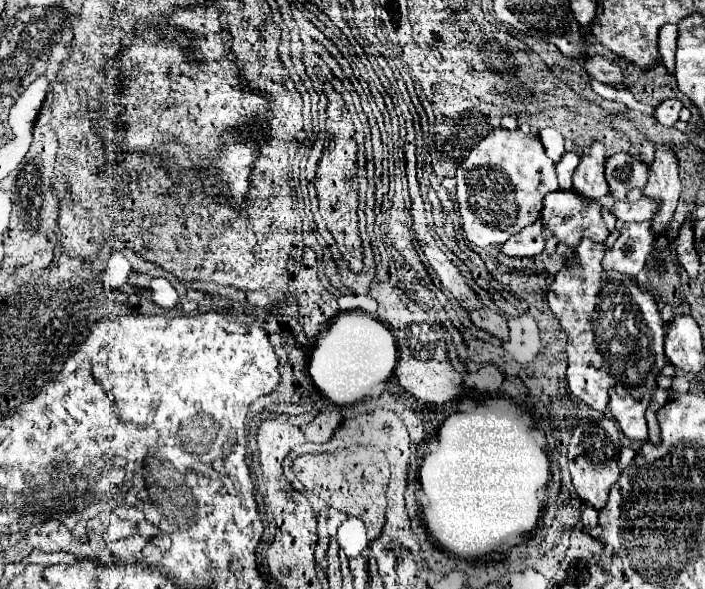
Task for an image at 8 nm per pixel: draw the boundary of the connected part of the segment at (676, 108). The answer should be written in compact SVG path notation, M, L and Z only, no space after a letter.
M672 98L672 100L664 100L658 108L656 108L656 122L660 122L662 126L674 126L678 122L678 114L682 110L682 102Z

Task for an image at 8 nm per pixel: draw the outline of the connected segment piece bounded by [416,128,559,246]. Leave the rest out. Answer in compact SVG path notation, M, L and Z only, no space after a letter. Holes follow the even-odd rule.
M492 130L486 140L480 140L466 160L456 166L454 178L444 182L444 176L434 176L434 172L418 176L418 202L430 204L432 210L436 204L452 204L462 216L464 232L474 244L504 244L506 238L520 232L524 226L540 220L542 200L548 192L558 190L559 184L554 162L546 156L540 138L524 134L520 130ZM452 188L456 190L450 198Z

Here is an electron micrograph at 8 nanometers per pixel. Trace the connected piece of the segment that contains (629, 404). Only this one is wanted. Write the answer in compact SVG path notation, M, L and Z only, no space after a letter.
M614 388L608 394L610 394L608 408L616 418L616 422L620 424L622 432L628 438L634 438L640 442L648 440L648 426L646 426L644 412L648 408L650 394L644 394L642 398L634 398L632 394L618 394Z

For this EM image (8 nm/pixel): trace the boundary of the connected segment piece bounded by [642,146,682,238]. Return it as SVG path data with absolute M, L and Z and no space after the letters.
M656 146L656 158L648 174L648 182L642 188L642 194L658 200L660 208L656 210L652 218L652 232L656 232L656 238L666 236L668 224L672 222L674 210L678 206L680 198L680 178L678 178L678 158L672 154L672 148L668 146Z

